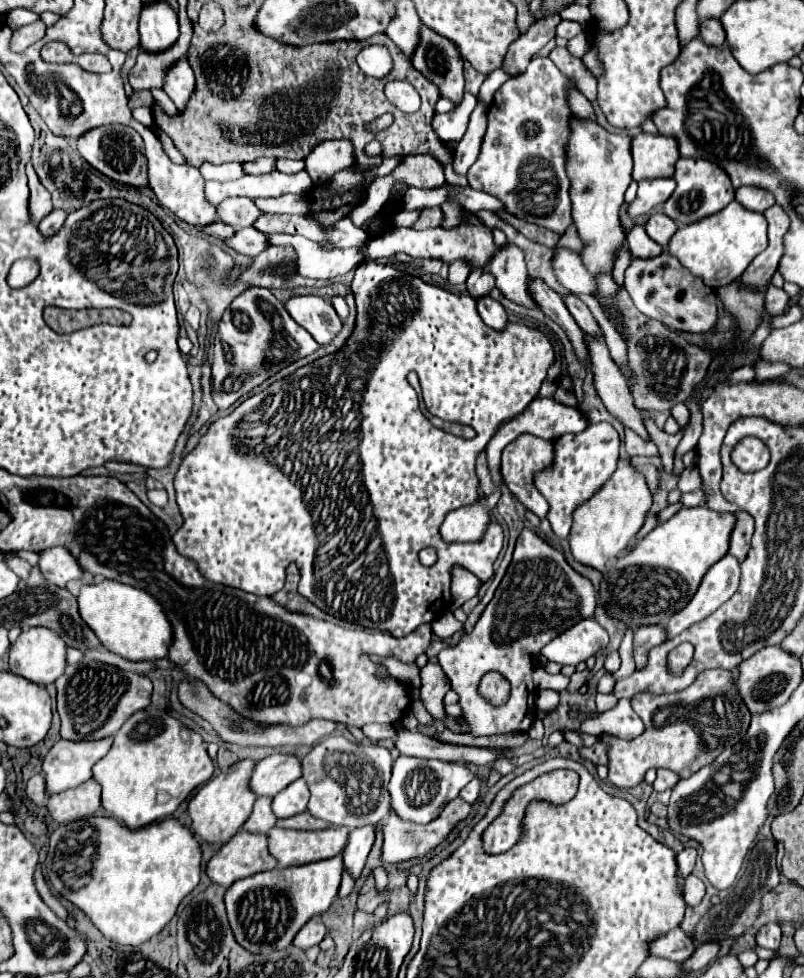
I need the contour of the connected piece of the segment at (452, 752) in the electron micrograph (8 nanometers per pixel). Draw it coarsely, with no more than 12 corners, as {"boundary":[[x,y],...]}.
{"boundary":[[398,732],[400,754],[488,764],[496,750],[454,746],[420,732]]}

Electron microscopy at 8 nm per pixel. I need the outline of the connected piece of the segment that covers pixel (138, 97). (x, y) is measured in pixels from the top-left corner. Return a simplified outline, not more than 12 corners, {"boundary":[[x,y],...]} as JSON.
{"boundary":[[134,92],[128,102],[130,110],[150,108],[154,96],[150,92]]}

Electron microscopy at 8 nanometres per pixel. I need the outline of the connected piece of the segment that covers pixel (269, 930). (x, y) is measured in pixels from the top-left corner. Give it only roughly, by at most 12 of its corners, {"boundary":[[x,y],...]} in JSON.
{"boundary":[[342,854],[238,880],[238,944],[286,950],[338,894]]}

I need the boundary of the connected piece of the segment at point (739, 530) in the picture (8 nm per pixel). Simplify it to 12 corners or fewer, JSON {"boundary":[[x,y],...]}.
{"boundary":[[738,512],[730,554],[742,562],[754,534],[754,520]]}

